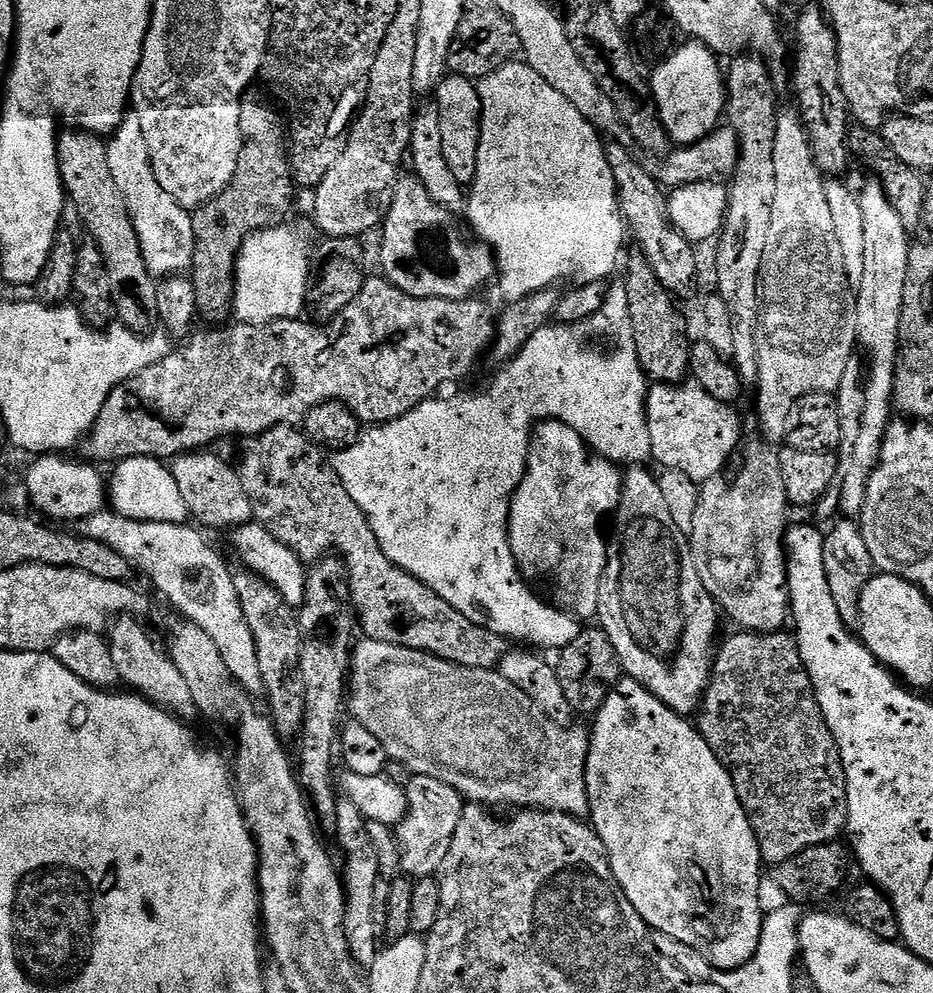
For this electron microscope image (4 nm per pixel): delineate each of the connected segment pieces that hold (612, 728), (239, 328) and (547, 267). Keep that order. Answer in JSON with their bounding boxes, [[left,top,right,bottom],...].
[[586,678,765,969],[78,274,497,462],[466,63,626,302]]

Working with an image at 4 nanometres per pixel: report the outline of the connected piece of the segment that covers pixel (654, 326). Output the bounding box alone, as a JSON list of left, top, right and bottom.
[622,251,692,383]

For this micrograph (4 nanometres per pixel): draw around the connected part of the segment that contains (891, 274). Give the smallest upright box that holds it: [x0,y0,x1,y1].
[839,178,910,517]

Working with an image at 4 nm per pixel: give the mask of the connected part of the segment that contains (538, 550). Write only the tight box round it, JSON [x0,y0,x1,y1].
[508,421,624,618]

